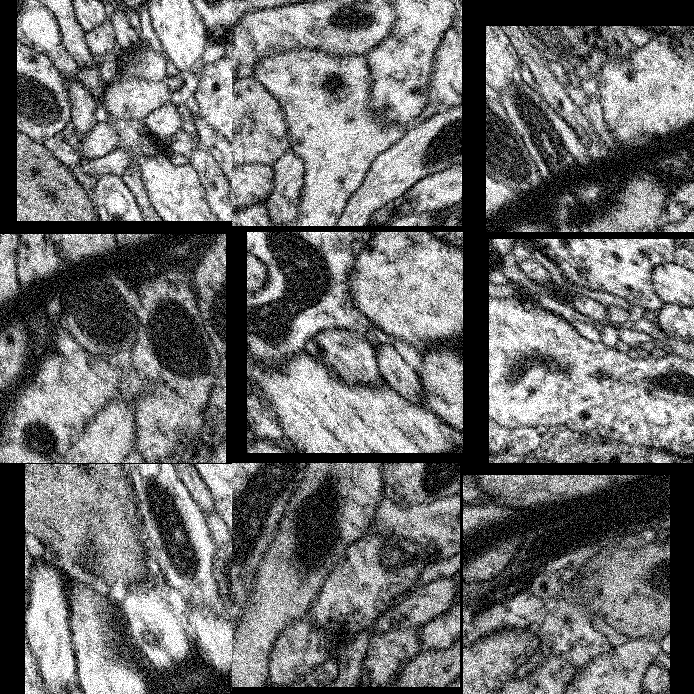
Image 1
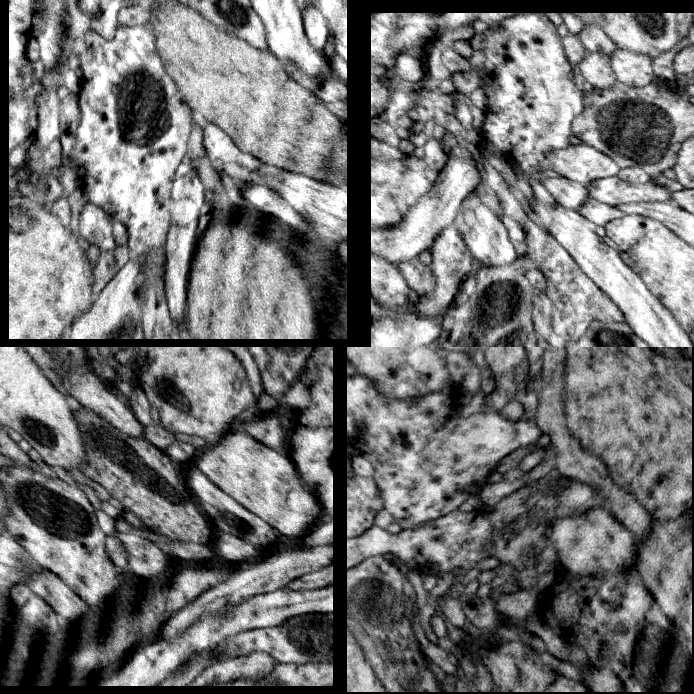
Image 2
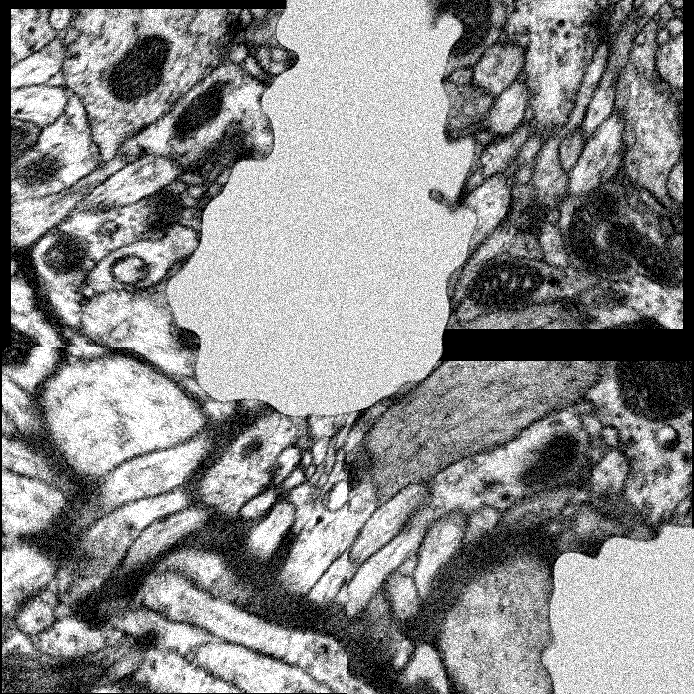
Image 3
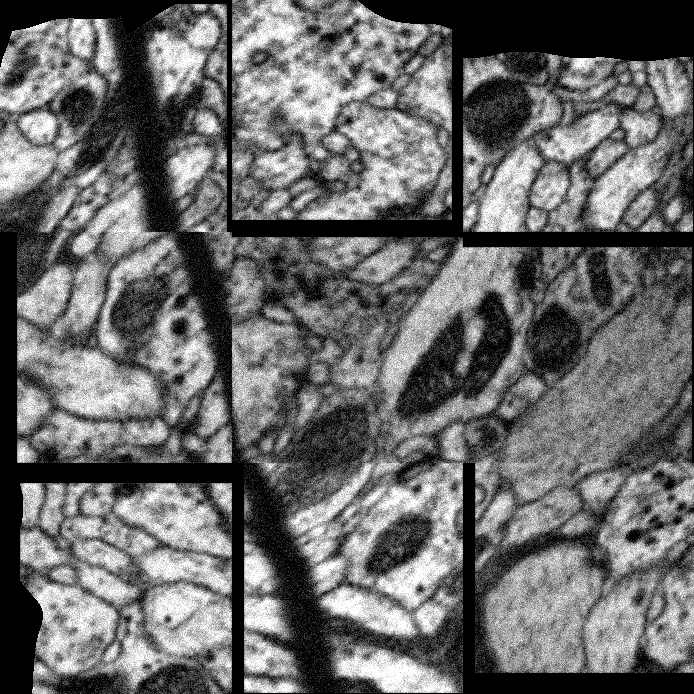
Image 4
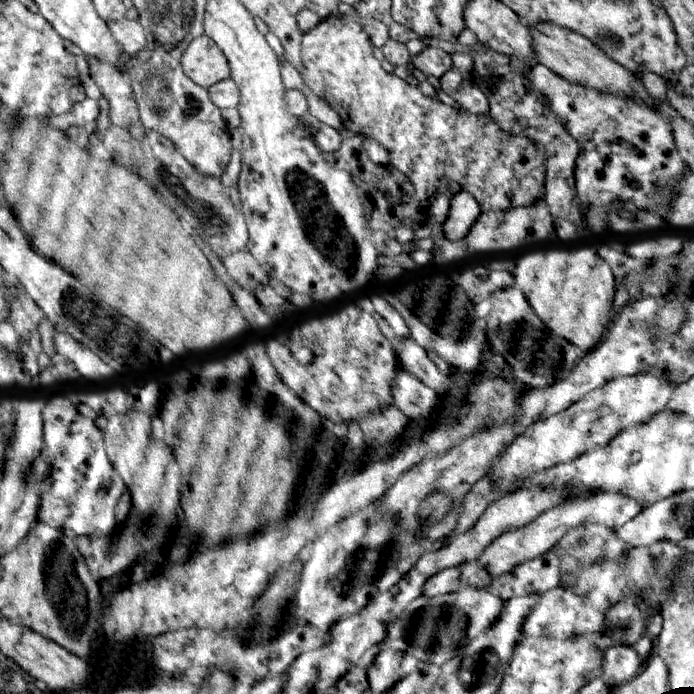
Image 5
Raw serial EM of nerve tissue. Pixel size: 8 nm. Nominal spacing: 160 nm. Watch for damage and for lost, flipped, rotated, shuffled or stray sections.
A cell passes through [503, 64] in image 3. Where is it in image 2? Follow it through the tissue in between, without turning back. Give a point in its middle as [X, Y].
[580, 163]

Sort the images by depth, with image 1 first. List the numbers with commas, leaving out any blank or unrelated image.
1, 5, 4, 2, 3

